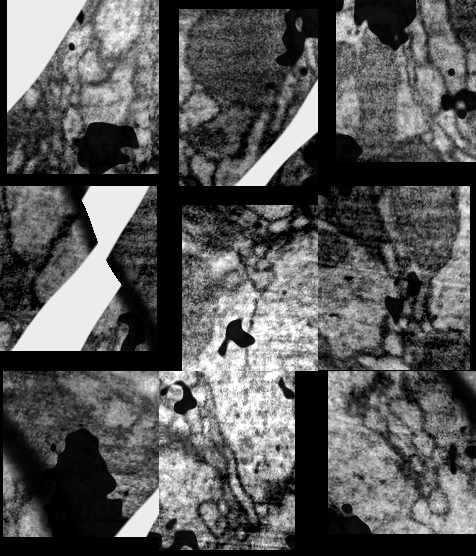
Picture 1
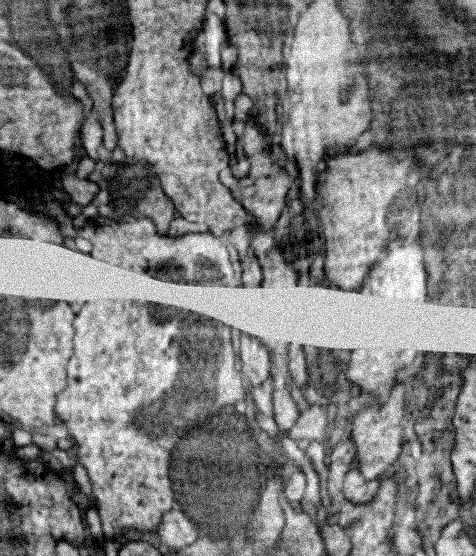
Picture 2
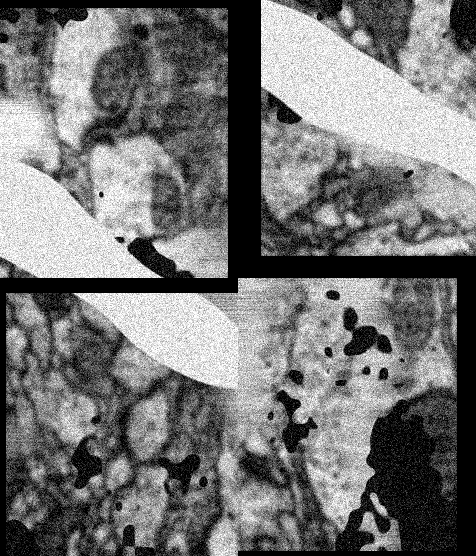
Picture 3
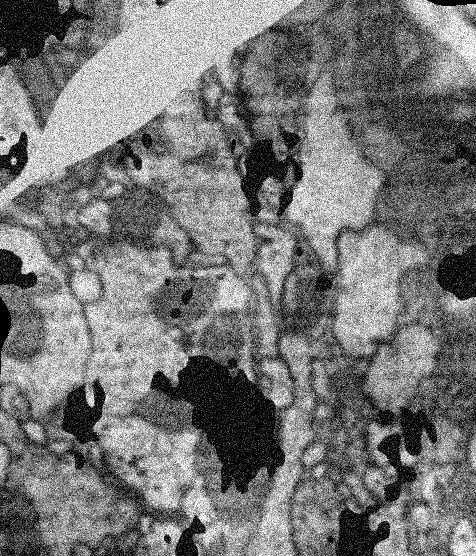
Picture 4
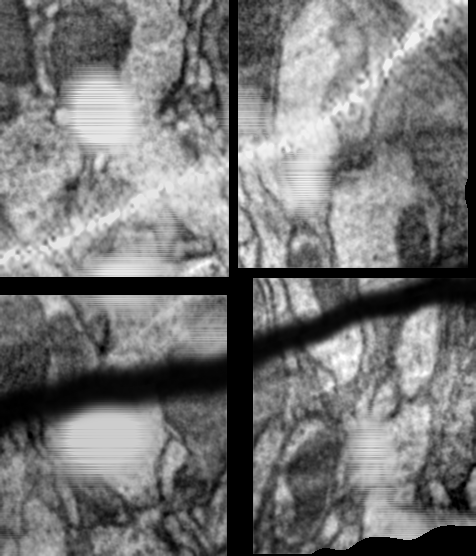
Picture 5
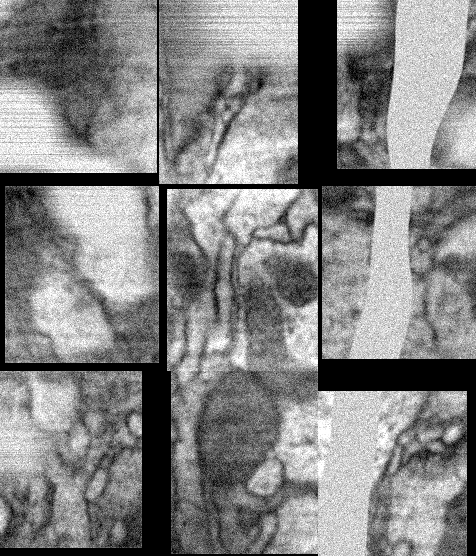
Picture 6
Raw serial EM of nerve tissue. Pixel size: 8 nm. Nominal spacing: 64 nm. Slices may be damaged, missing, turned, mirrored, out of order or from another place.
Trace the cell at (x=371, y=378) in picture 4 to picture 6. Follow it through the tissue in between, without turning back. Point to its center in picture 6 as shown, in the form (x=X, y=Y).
(x=62, y=312)

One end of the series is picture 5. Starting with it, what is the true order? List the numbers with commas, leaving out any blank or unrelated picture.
5, 3, 1, 2, 6, 4

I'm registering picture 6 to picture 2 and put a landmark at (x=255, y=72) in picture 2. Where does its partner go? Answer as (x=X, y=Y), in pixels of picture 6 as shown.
(x=194, y=92)

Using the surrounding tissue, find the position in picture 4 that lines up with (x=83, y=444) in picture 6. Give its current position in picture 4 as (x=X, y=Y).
(x=369, y=474)

